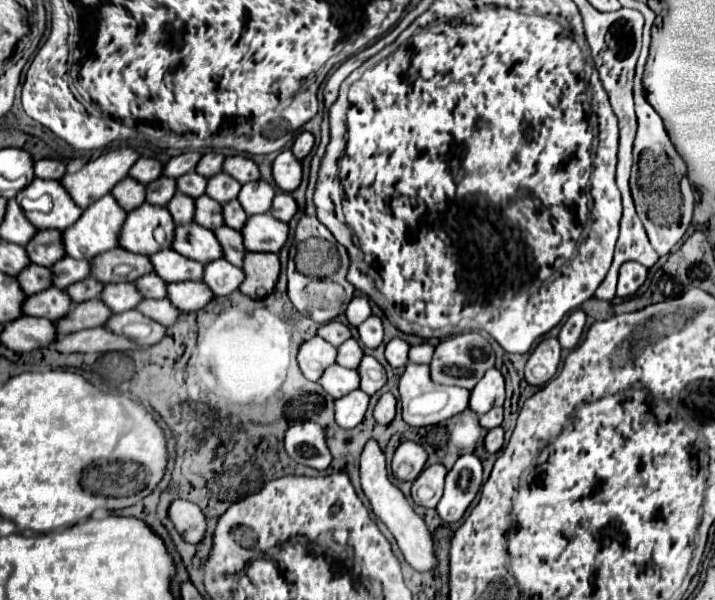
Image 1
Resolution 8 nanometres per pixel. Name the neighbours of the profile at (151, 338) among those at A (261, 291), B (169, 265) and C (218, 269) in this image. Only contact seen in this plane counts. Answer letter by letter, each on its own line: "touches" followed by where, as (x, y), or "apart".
A: apart
B: apart
C: apart

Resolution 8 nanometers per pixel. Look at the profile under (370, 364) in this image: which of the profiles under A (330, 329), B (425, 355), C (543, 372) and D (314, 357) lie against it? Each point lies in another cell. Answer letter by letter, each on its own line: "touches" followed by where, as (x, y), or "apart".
A: apart
B: apart
C: apart
D: apart

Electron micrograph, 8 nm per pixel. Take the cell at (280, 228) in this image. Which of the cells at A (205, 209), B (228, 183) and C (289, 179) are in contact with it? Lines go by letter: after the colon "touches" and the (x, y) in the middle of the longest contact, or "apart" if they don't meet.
A: apart
B: apart
C: apart

